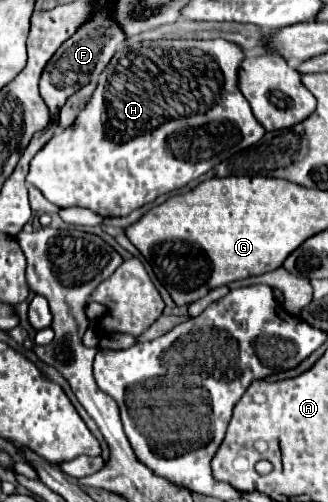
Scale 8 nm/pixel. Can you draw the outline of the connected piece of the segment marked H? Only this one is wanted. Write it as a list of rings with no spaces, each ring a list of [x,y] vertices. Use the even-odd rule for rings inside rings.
[[[164,39],[164,41],[142,41],[142,43],[122,45],[118,49],[118,53],[110,59],[106,69],[100,73],[98,87],[96,87],[92,99],[88,101],[88,105],[82,109],[82,113],[74,121],[74,125],[70,125],[64,131],[54,133],[54,137],[34,155],[26,181],[30,185],[34,185],[36,189],[40,189],[42,195],[58,207],[84,207],[84,209],[98,213],[100,217],[124,217],[130,211],[134,211],[146,203],[152,203],[158,195],[170,193],[178,187],[184,187],[192,179],[198,179],[200,175],[210,171],[216,163],[220,163],[220,161],[232,157],[234,153],[254,145],[264,135],[264,127],[256,121],[256,117],[250,111],[248,101],[244,99],[244,95],[240,93],[240,89],[236,85],[236,71],[238,71],[238,65],[242,59],[244,59],[242,49],[236,43],[230,43],[224,39],[212,39],[212,41],[166,41]],[[180,109],[206,109],[206,111],[196,111],[196,113],[190,113],[186,117],[180,117]]]

